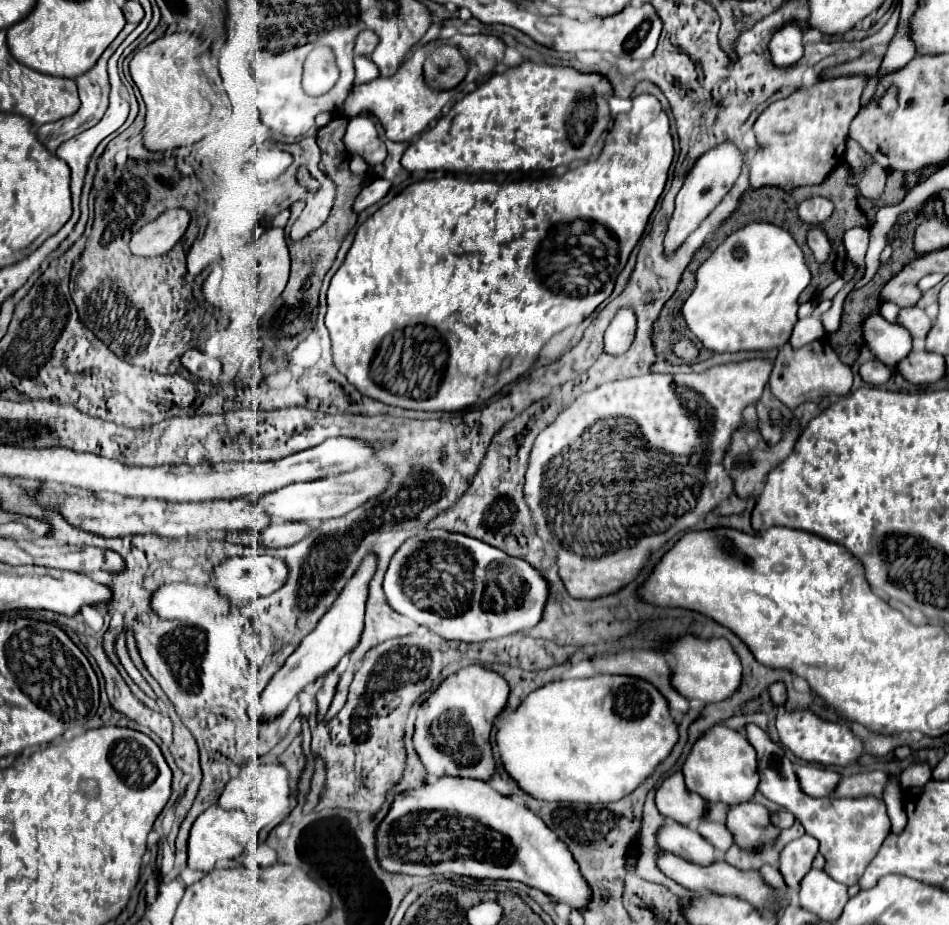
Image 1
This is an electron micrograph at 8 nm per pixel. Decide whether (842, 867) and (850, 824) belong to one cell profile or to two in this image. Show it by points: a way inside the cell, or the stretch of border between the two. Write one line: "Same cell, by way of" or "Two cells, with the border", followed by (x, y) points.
Same cell, by way of (843, 846)

